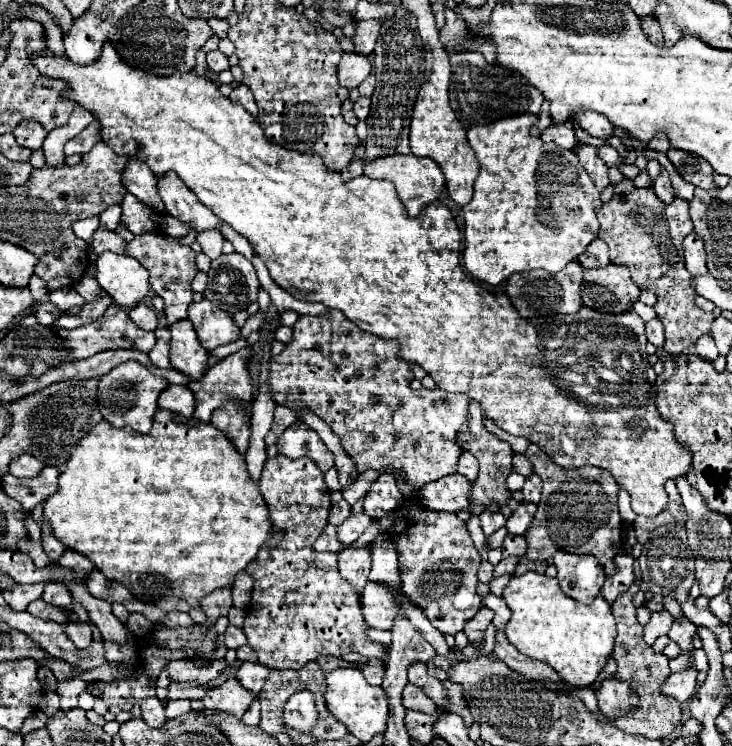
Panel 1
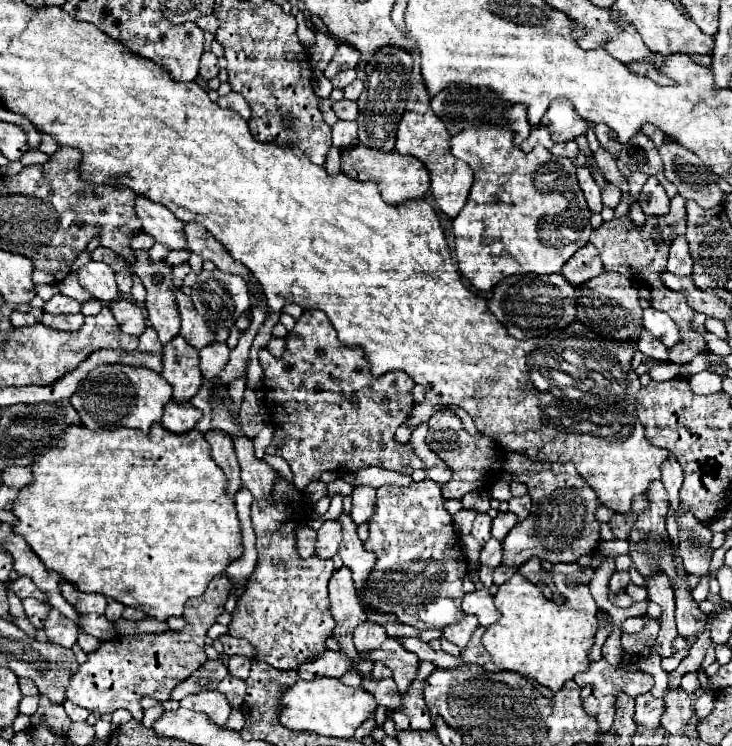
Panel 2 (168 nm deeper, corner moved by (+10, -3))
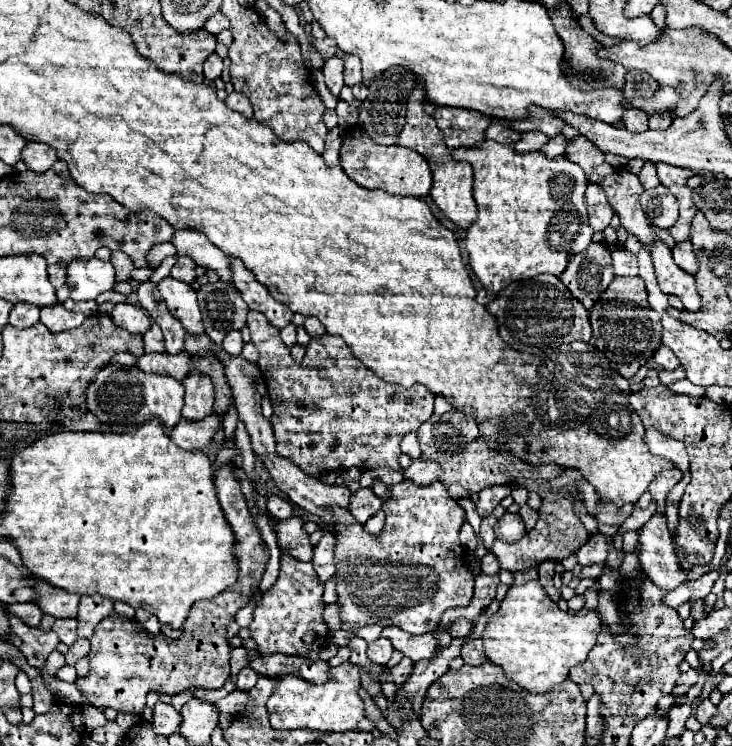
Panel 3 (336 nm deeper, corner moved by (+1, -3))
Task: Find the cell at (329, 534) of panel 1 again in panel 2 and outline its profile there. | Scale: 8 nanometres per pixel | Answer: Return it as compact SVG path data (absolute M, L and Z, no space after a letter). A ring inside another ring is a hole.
M302 526L296 532L296 548L302 558L314 556L314 546L316 546L316 532L310 526Z

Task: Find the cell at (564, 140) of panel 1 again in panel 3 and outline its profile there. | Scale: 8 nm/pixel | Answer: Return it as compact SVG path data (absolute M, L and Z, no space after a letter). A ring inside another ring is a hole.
M533 130L533 132L523 132L519 144L515 144L515 150L521 152L521 154L527 154L527 152L541 150L547 142L549 142L549 136L543 134L543 132L537 132L537 130Z

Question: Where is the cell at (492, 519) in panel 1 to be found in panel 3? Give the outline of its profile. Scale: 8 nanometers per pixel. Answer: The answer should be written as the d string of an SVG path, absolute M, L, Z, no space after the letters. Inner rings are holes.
M491 514L491 516L487 516L487 518L483 518L483 522L481 522L481 540L483 540L483 544L485 544L485 548L489 550L491 546L493 546L493 542L495 542L495 534L493 534L493 526L495 526L495 522L497 522L497 518Z

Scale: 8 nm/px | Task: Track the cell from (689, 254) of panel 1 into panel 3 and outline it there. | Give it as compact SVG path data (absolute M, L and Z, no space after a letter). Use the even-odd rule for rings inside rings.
M689 240L675 244L673 258L675 258L675 264L679 268L683 268L687 274L695 274L699 270L699 262L697 262L697 256L693 252L693 244Z

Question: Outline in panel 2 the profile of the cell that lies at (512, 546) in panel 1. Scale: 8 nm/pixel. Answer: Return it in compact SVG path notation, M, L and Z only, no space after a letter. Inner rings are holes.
M490 540L480 552L480 564L496 568L500 566L500 562L502 562L502 544L498 540Z

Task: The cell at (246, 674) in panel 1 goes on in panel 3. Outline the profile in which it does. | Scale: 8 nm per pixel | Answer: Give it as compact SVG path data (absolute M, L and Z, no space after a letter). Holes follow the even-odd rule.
M233 690L229 696L225 696L225 698L221 698L221 700L217 702L217 708L219 708L223 714L235 716L235 714L243 712L243 708L245 708L245 704L247 704L247 698L249 698L247 692L243 692L243 690Z

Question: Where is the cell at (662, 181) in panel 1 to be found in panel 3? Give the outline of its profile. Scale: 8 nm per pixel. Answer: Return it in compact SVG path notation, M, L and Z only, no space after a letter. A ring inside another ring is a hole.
M663 184L649 188L641 194L641 208L647 214L649 222L659 228L671 228L679 218L677 200Z

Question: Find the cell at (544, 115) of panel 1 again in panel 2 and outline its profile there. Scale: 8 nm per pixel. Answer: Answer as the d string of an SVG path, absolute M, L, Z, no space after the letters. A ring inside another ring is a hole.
M522 104L512 106L506 114L506 120L508 120L508 128L514 132L514 144L520 146L532 130L532 126L526 120L526 108Z

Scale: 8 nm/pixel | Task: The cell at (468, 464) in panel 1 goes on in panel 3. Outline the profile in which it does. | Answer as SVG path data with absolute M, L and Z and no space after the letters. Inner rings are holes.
M419 456L413 460L413 464L407 470L403 470L403 476L415 484L431 484L439 480L441 466L431 458L423 460L423 456Z

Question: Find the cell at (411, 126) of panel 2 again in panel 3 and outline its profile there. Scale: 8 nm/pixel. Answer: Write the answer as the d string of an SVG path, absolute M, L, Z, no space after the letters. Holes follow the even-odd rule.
M419 80L417 86L413 88L409 100L407 100L407 122L405 122L405 128L399 134L397 144L411 148L411 150L419 152L421 156L425 156L425 160L429 162L431 172L433 172L431 198L435 200L435 204L443 210L443 214L449 220L453 220L459 228L467 230L475 222L475 216L477 216L477 204L475 204L475 198L473 198L473 168L471 168L469 162L457 162L457 160L451 158L449 148L443 142L441 128L437 126L435 118L425 112L425 102L427 102L425 86Z

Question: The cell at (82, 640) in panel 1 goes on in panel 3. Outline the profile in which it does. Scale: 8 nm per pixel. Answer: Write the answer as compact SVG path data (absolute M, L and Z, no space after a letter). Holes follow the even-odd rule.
M61 618L61 620L55 620L53 630L57 632L57 636L59 636L59 640L61 640L63 644L73 646L75 640L79 638L79 636L77 636L77 626L79 626L77 618Z

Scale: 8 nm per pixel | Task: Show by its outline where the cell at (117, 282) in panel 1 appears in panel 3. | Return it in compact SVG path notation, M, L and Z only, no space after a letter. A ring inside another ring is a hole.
M97 258L75 260L67 268L65 286L71 290L69 298L73 300L95 300L101 292L113 290L115 268Z

